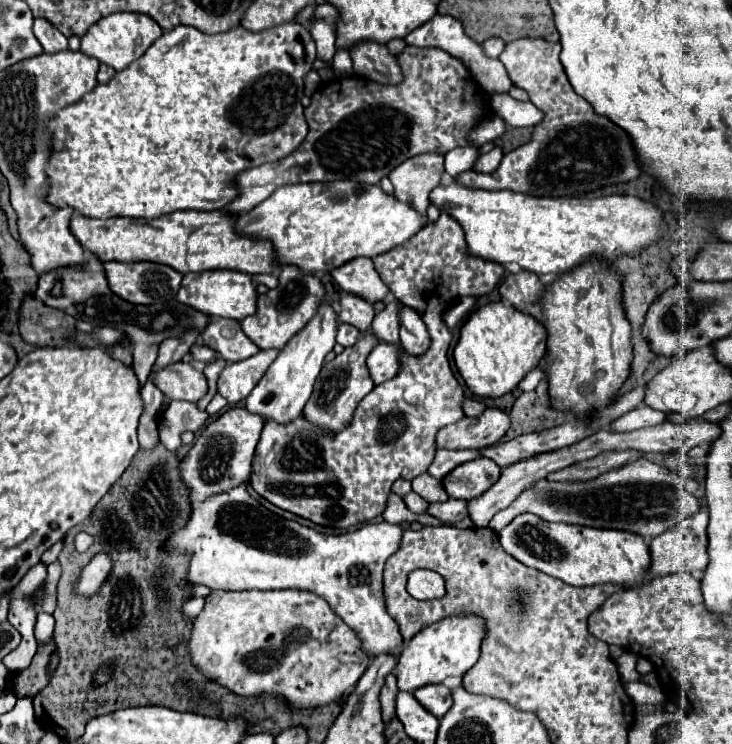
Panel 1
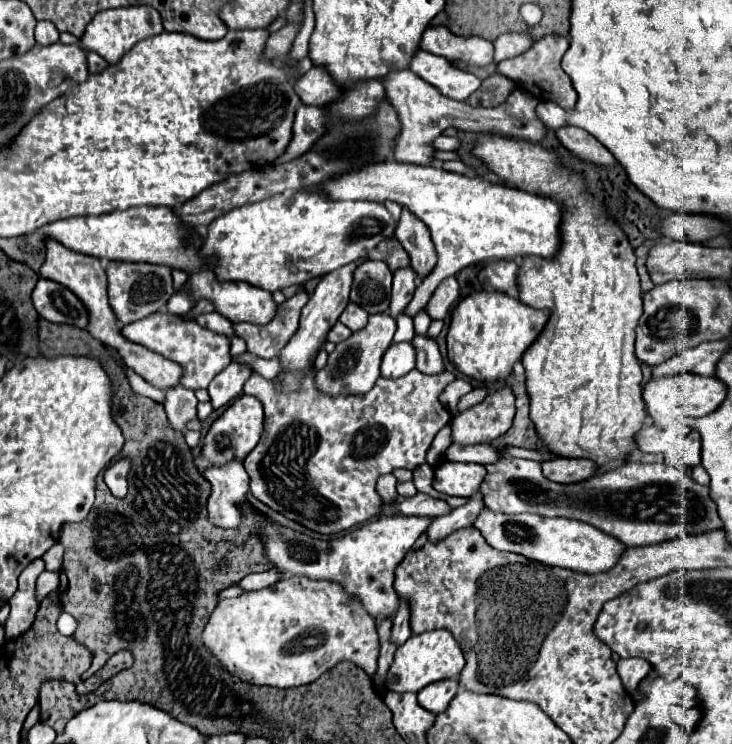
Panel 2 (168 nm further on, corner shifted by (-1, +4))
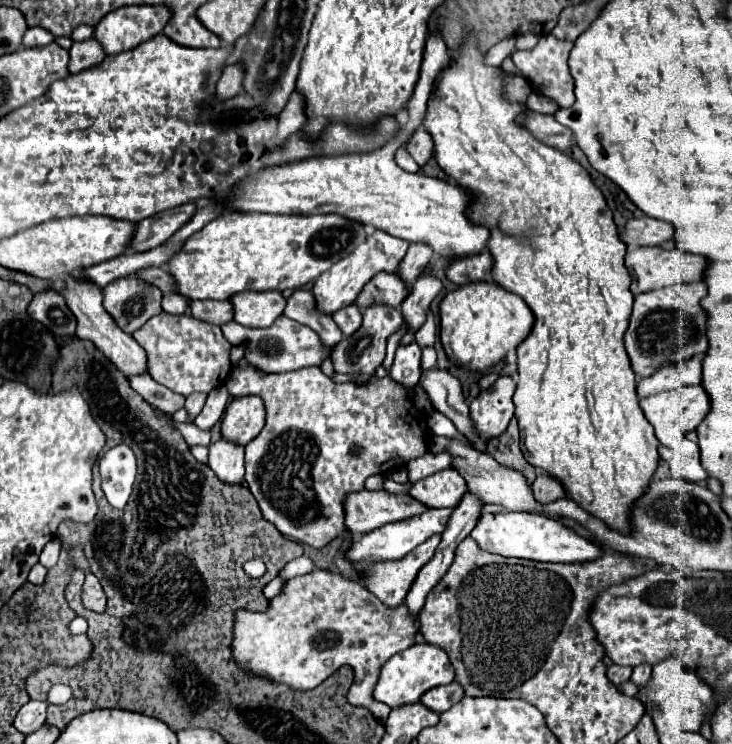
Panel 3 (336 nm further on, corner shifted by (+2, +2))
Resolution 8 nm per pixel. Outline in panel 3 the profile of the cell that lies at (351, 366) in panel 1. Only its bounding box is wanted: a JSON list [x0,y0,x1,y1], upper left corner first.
[334,305,404,375]

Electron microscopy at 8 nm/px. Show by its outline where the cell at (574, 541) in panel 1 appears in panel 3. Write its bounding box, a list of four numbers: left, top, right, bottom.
[470,513,602,563]

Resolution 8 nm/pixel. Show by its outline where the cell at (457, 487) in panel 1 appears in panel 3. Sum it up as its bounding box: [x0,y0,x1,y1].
[408,469,468,507]

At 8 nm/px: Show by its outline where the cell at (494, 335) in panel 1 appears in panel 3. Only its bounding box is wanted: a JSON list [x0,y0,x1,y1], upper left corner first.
[440,281,534,371]

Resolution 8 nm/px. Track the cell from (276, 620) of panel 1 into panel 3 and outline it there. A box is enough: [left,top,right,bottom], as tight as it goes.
[232,569,418,723]

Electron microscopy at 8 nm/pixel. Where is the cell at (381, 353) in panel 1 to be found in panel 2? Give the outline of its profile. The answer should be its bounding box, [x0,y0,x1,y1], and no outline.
[381,343,415,377]

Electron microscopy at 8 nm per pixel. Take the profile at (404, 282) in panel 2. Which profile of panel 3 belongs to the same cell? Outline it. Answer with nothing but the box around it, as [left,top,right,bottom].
[398,243,434,285]

